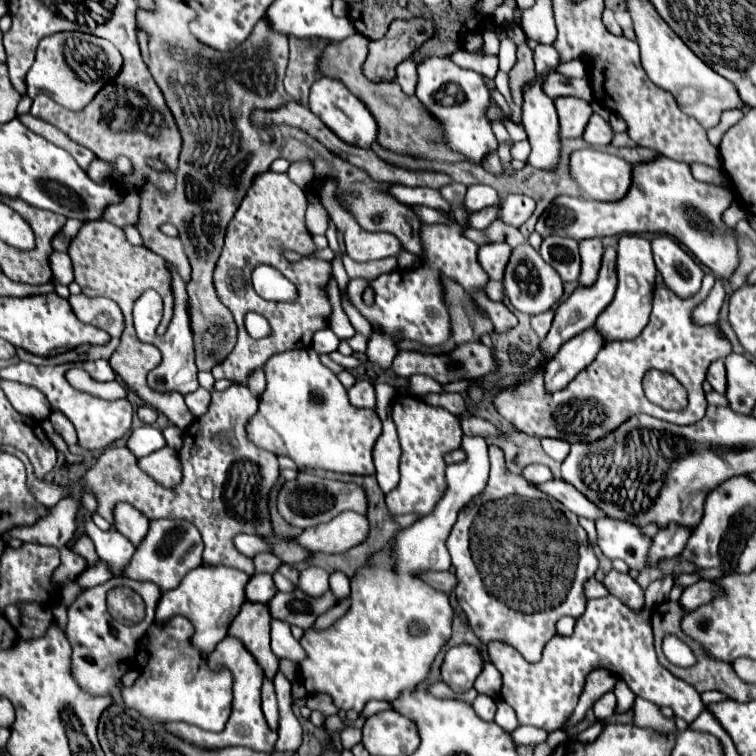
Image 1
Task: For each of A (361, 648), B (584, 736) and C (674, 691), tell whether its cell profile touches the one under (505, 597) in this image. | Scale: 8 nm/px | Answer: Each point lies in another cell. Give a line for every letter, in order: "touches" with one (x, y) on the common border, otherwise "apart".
A: touches (465, 505)
B: apart
C: touches (520, 652)

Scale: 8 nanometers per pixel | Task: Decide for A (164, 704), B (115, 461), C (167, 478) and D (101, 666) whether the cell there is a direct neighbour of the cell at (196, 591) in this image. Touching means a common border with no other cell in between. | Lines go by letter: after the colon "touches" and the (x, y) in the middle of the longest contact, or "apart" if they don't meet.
A: touches (190, 636)
B: touches (228, 567)
C: apart
D: touches (156, 607)

